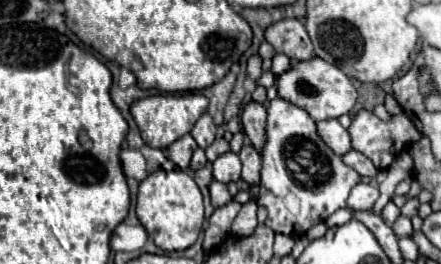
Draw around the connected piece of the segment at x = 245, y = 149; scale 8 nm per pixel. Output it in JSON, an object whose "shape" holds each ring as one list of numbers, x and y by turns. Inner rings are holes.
{"shape":[[250,144,250,146,242,146,238,156,242,160,242,180,248,182,250,186,256,186,260,182,260,154]]}

